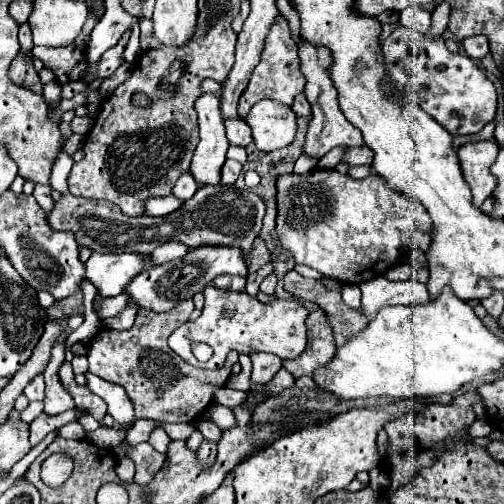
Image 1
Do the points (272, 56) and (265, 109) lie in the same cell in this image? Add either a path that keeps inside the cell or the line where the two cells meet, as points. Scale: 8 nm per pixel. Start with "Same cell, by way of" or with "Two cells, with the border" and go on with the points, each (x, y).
Two cells, with the border (242, 118), (245, 118), (249, 114), (251, 107), (253, 107), (255, 103), (261, 101), (261, 99), (269, 98), (281, 102), (283, 105), (292, 106)

